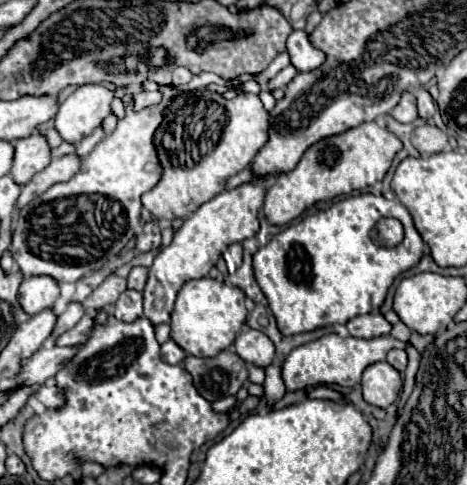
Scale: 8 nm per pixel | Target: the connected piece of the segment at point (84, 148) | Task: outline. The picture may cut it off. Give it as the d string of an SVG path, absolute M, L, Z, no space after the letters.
M97 127L89 137L85 137L85 139L77 145L77 155L79 155L79 157L87 157L87 155L91 153L91 149L93 149L103 137L105 137L103 127Z

